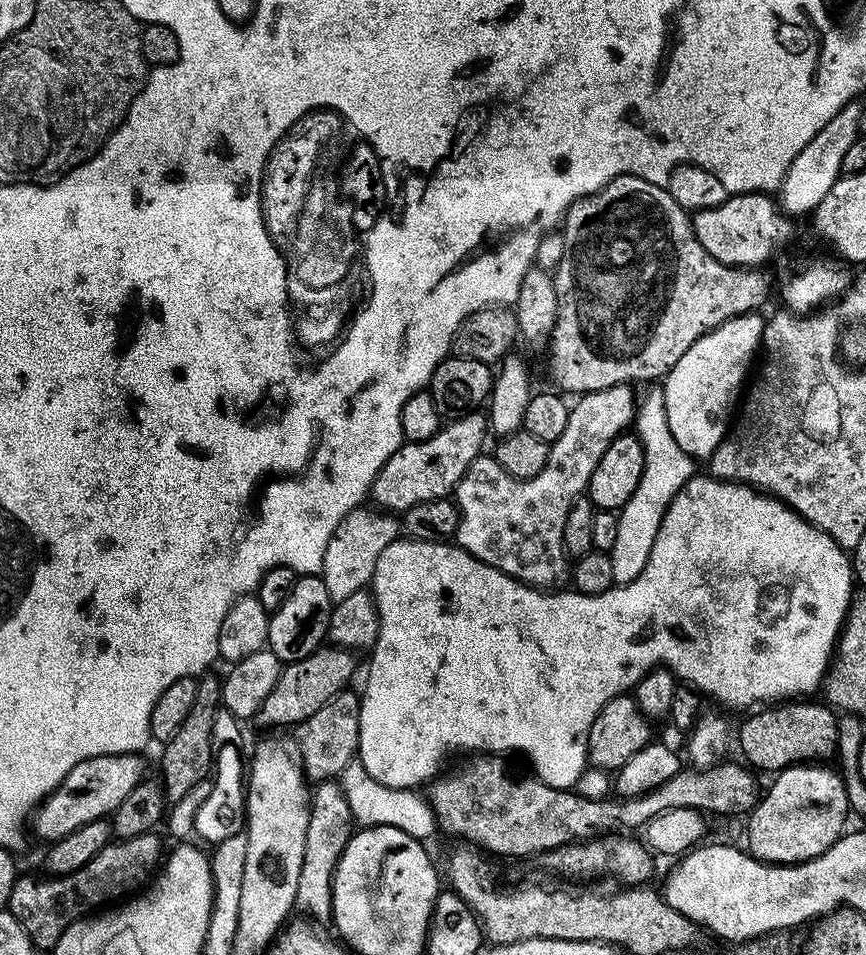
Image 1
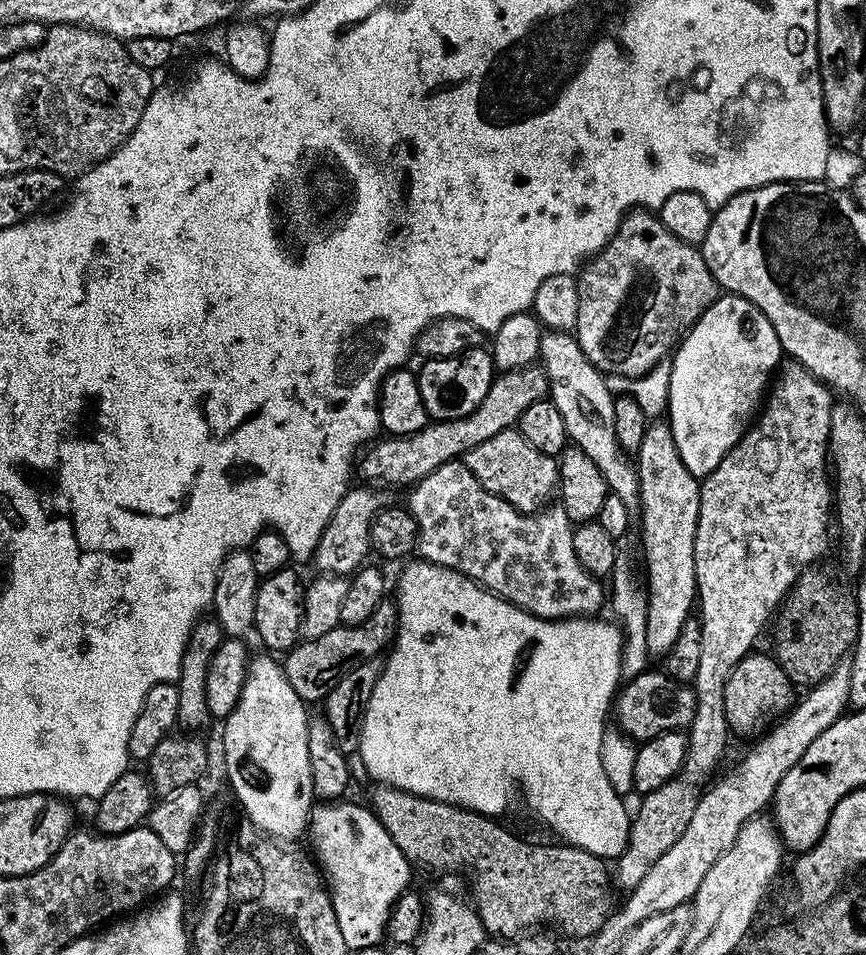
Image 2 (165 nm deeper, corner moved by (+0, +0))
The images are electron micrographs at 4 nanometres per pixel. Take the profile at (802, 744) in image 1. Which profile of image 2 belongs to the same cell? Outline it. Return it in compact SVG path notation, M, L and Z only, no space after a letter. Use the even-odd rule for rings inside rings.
M756 650L743 656L738 666L734 666L730 678L726 678L726 722L729 729L740 736L759 733L765 725L783 717L793 707L792 691L792 679L786 670L782 670L775 655L763 656L760 650Z

